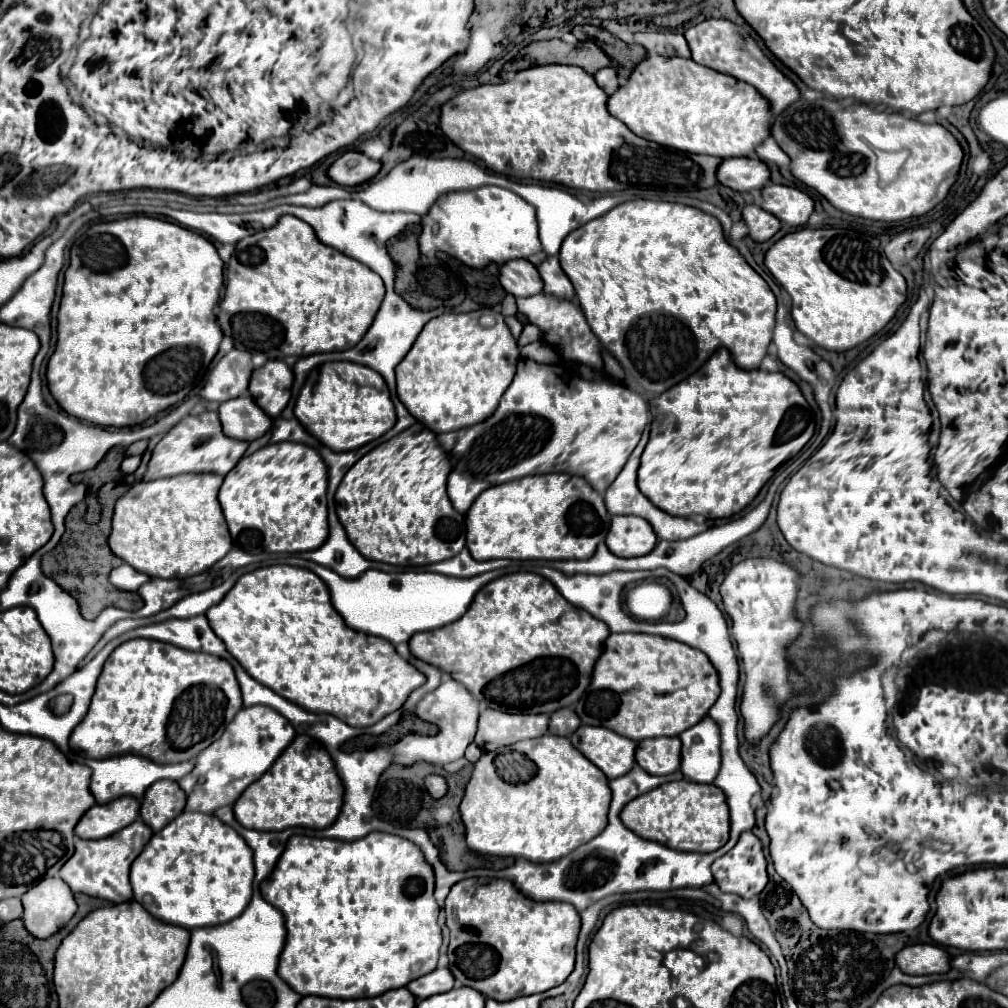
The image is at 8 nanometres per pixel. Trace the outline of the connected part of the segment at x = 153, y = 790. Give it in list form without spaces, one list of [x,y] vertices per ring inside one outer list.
[[[157,781],[153,783],[143,801],[141,801],[141,819],[153,829],[161,831],[167,823],[171,823],[177,815],[183,813],[187,803],[185,791],[175,781]]]

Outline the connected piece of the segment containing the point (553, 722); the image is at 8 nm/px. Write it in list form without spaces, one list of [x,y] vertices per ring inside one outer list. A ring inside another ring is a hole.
[[[569,707],[561,709],[561,711],[555,711],[551,713],[551,719],[549,719],[549,733],[553,735],[563,735],[563,737],[571,737],[577,727],[581,725],[581,719],[577,717],[577,713]]]

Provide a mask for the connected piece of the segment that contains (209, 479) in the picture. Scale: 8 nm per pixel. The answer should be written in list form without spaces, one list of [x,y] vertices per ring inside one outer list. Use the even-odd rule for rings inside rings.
[[[215,473],[135,483],[115,503],[111,551],[149,577],[185,579],[207,571],[231,549],[231,535],[217,501],[221,483],[223,477]]]

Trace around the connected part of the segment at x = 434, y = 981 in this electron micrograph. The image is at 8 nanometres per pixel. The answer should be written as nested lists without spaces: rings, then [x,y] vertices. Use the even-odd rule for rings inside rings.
[[[435,969],[429,975],[423,975],[419,979],[415,979],[413,983],[409,983],[409,991],[413,991],[413,995],[417,995],[419,1001],[431,997],[431,995],[439,995],[439,993],[447,993],[451,991],[455,985],[455,977],[449,969]]]

